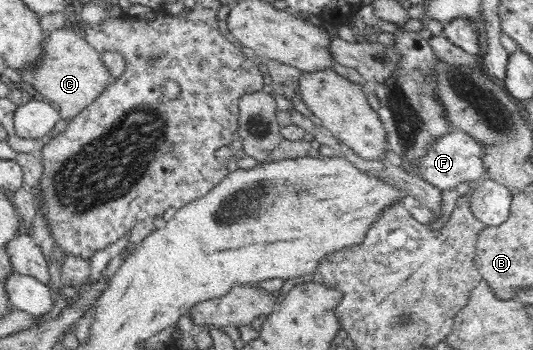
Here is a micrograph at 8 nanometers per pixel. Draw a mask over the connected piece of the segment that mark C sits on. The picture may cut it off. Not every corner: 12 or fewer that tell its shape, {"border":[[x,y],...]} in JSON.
{"border":[[74,30],[47,33],[21,74],[68,122],[111,91],[102,53]]}

